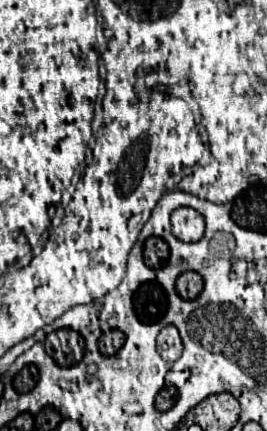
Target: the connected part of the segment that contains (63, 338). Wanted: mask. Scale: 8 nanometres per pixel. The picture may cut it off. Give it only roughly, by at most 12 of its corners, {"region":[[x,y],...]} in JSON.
{"region":[[74,330],[48,334],[46,354],[62,368],[84,358]]}

